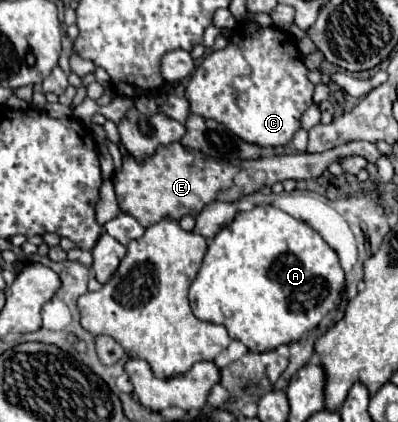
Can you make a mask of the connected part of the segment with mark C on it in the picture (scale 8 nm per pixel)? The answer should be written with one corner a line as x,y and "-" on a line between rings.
240,22
224,50
216,50
192,74
186,98
194,114
216,120
238,138
258,146
288,144
300,128
300,116
312,104
314,84
306,78
306,66
296,40
280,28
262,28
256,22

